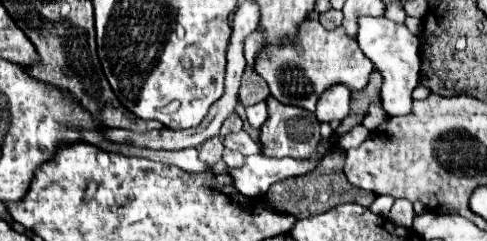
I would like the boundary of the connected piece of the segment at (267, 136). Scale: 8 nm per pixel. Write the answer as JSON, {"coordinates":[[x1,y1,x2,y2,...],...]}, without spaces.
{"coordinates":[[274,97,266,99,268,105,268,119,260,129,260,145,262,145,262,155,266,157,294,157,294,159,310,159,314,155,324,153,328,147,322,145,322,135,320,135,320,123,314,113,304,111,300,107,292,105,282,105]]}

